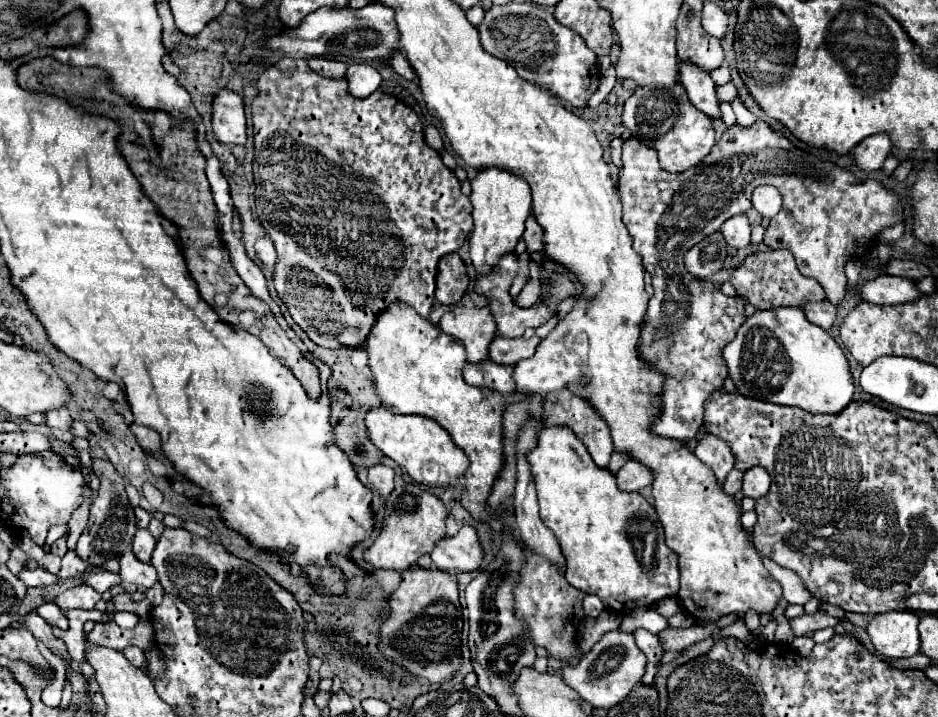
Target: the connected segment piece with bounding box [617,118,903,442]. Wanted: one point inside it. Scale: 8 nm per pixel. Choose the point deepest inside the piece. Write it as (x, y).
(828, 218)

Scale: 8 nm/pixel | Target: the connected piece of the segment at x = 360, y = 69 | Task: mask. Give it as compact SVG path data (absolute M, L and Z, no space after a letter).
M351 64L347 68L345 78L349 82L349 92L355 98L367 98L381 84L381 74L377 72L377 68L369 66L369 64Z

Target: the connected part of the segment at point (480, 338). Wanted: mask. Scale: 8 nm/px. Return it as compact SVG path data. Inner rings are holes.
M471 304L453 306L443 314L439 328L445 334L463 340L469 362L485 360L489 344L495 338L495 320L489 308L477 308Z

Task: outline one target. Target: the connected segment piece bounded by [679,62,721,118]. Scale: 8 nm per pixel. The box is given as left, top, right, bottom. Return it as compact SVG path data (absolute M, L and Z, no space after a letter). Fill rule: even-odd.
M681 62L679 64L679 82L689 94L693 106L705 112L711 118L719 118L719 100L715 96L715 82L707 72L703 72L697 64Z

